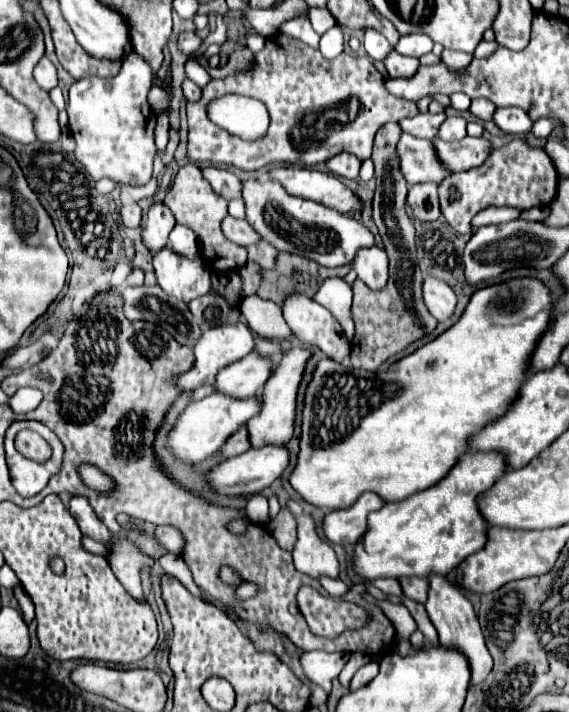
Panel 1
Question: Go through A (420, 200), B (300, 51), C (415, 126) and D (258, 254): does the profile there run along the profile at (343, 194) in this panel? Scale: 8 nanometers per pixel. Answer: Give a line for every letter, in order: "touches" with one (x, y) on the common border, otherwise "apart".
A: apart
B: touches (293, 165)
C: apart
D: apart

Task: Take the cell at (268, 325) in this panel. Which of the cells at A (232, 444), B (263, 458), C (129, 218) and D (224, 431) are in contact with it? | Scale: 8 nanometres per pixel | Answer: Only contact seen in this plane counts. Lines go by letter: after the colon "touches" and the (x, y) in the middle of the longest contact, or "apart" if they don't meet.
A: apart
B: apart
C: apart
D: apart

